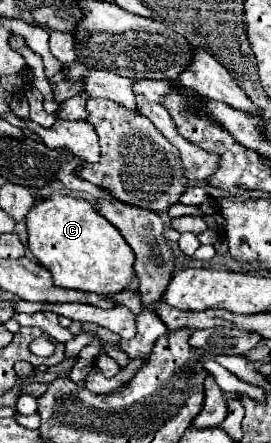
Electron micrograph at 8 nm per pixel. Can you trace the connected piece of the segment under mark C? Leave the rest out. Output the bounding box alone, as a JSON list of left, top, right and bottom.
[26,194,134,294]

